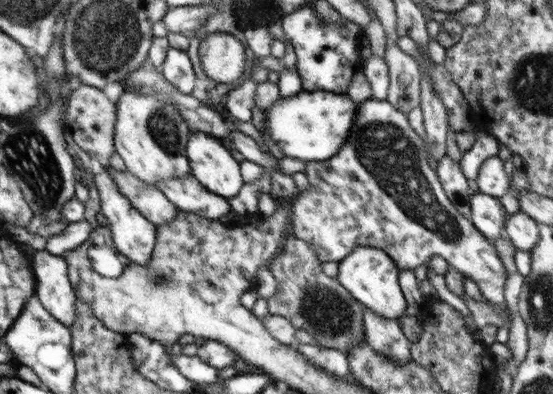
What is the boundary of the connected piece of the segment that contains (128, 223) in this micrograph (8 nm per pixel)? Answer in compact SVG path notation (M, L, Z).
M108 171L96 174L95 184L101 200L102 214L109 222L108 226L112 231L113 241L117 253L123 254L142 266L152 262L153 248L157 237L157 225L152 224L143 214L140 214L136 207L122 192L120 192L117 182L112 178Z

